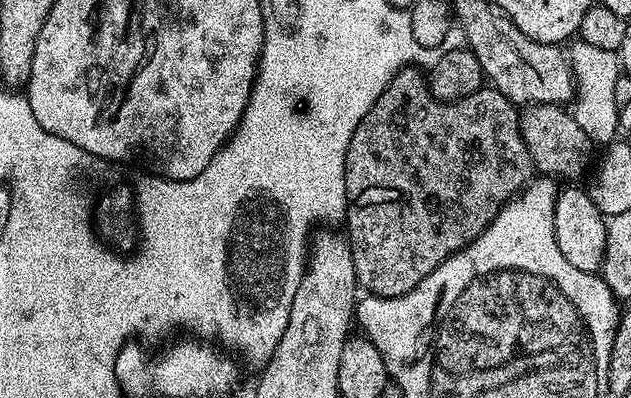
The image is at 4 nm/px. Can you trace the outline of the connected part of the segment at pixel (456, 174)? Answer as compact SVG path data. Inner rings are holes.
M408 67L399 69L393 79L377 95L373 107L361 119L357 131L353 131L353 139L349 139L349 151L345 155L345 191L347 192L347 212L345 214L345 236L351 246L353 255L353 267L355 268L355 279L360 286L363 285L368 294L377 297L396 297L405 295L421 283L435 270L438 265L445 263L454 253L459 253L481 231L489 222L496 217L500 209L516 196L532 180L533 166L531 156L525 147L525 139L521 135L519 126L520 110L508 97L501 95L494 87L478 89L473 95L461 98L460 101L439 101L429 91L424 70L419 67Z

